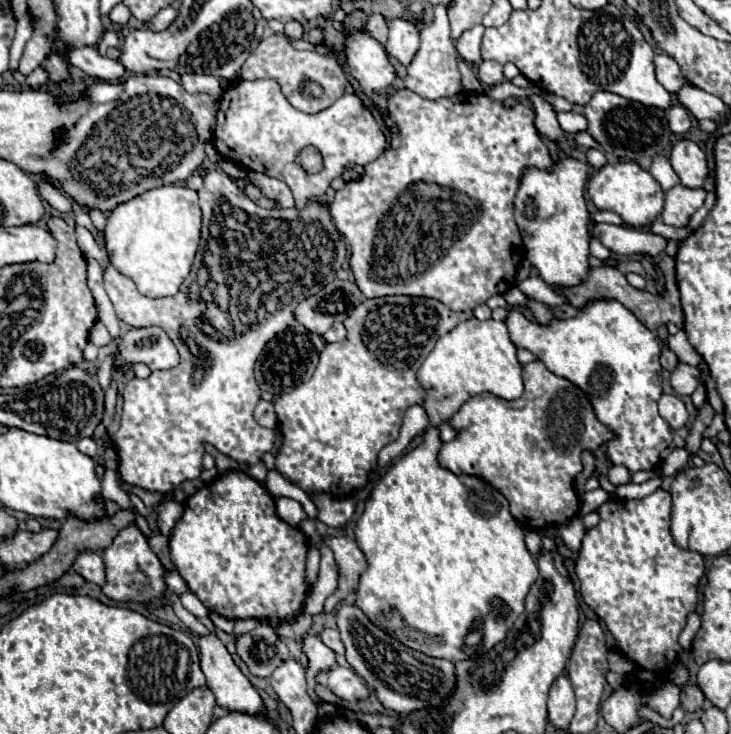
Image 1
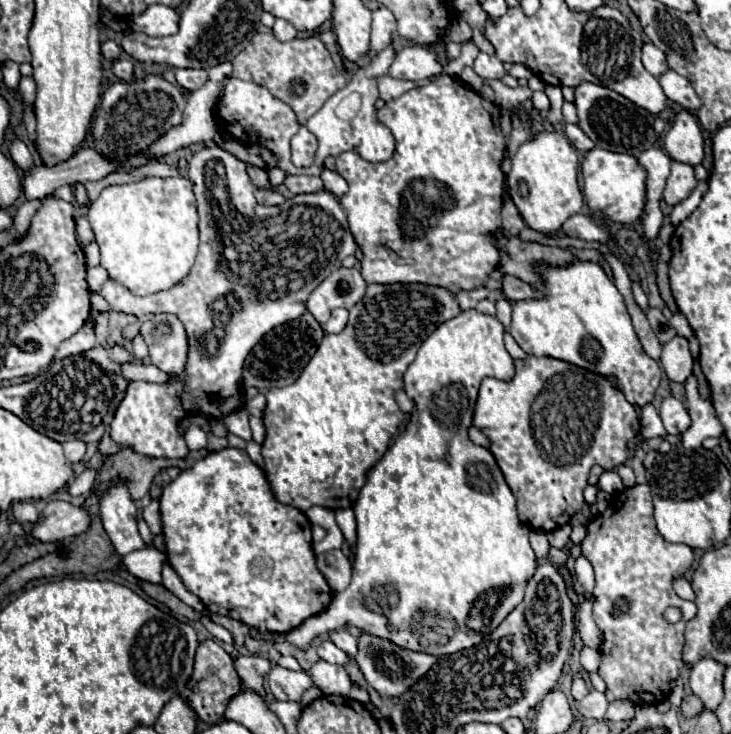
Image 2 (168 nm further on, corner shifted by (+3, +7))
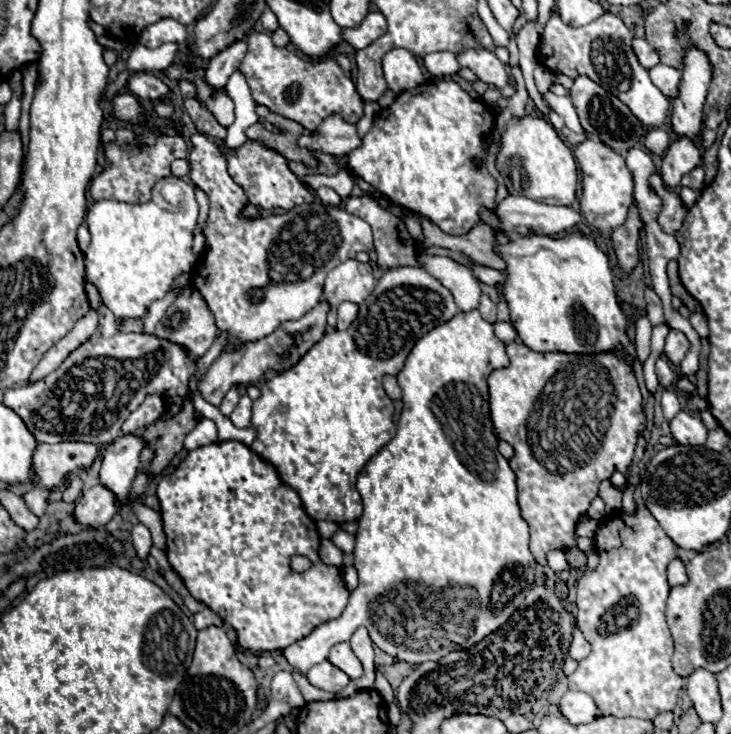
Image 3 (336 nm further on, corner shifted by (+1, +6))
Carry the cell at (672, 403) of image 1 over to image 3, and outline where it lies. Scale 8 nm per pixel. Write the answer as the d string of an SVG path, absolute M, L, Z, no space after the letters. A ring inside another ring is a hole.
M680 411L670 423L672 435L680 445L704 445L708 429L698 415Z

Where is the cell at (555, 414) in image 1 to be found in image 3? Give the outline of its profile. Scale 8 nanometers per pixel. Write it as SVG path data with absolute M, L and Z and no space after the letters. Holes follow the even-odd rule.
M512 341L506 345L510 365L492 371L488 377L494 429L500 439L508 441L516 451L510 459L510 467L518 477L518 503L522 517L530 525L530 551L540 565L546 565L548 551L576 547L576 525L580 517L586 515L590 503L598 497L600 481L610 479L614 471L626 473L634 457L638 435L646 429L638 381L632 365L624 355L620 355L620 351L622 347L592 355L560 351L536 353L522 341Z

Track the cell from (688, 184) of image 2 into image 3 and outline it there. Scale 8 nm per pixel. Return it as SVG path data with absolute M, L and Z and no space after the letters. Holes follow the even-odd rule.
M676 137L662 157L660 175L668 187L678 187L682 175L700 165L700 149L690 137Z

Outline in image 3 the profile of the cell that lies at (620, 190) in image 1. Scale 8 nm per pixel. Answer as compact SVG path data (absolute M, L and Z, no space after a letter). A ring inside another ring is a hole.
M586 139L574 147L574 157L582 169L582 195L580 195L580 213L596 229L608 231L626 221L628 207L634 203L634 185L632 173L626 167L622 155L612 151L600 141Z

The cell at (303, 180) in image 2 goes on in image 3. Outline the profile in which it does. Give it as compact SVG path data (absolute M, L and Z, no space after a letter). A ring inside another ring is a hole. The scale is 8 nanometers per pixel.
M320 187L318 189L318 197L320 197L320 201L322 203L326 203L326 205L342 205L342 199L340 199L340 195L334 191L334 189L330 189L330 187Z

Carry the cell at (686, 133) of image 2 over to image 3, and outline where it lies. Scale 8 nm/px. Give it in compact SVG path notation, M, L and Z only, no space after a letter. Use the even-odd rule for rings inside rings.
M688 47L682 57L682 79L678 97L672 99L672 127L676 135L696 137L702 129L702 107L712 79L708 55L698 47Z

